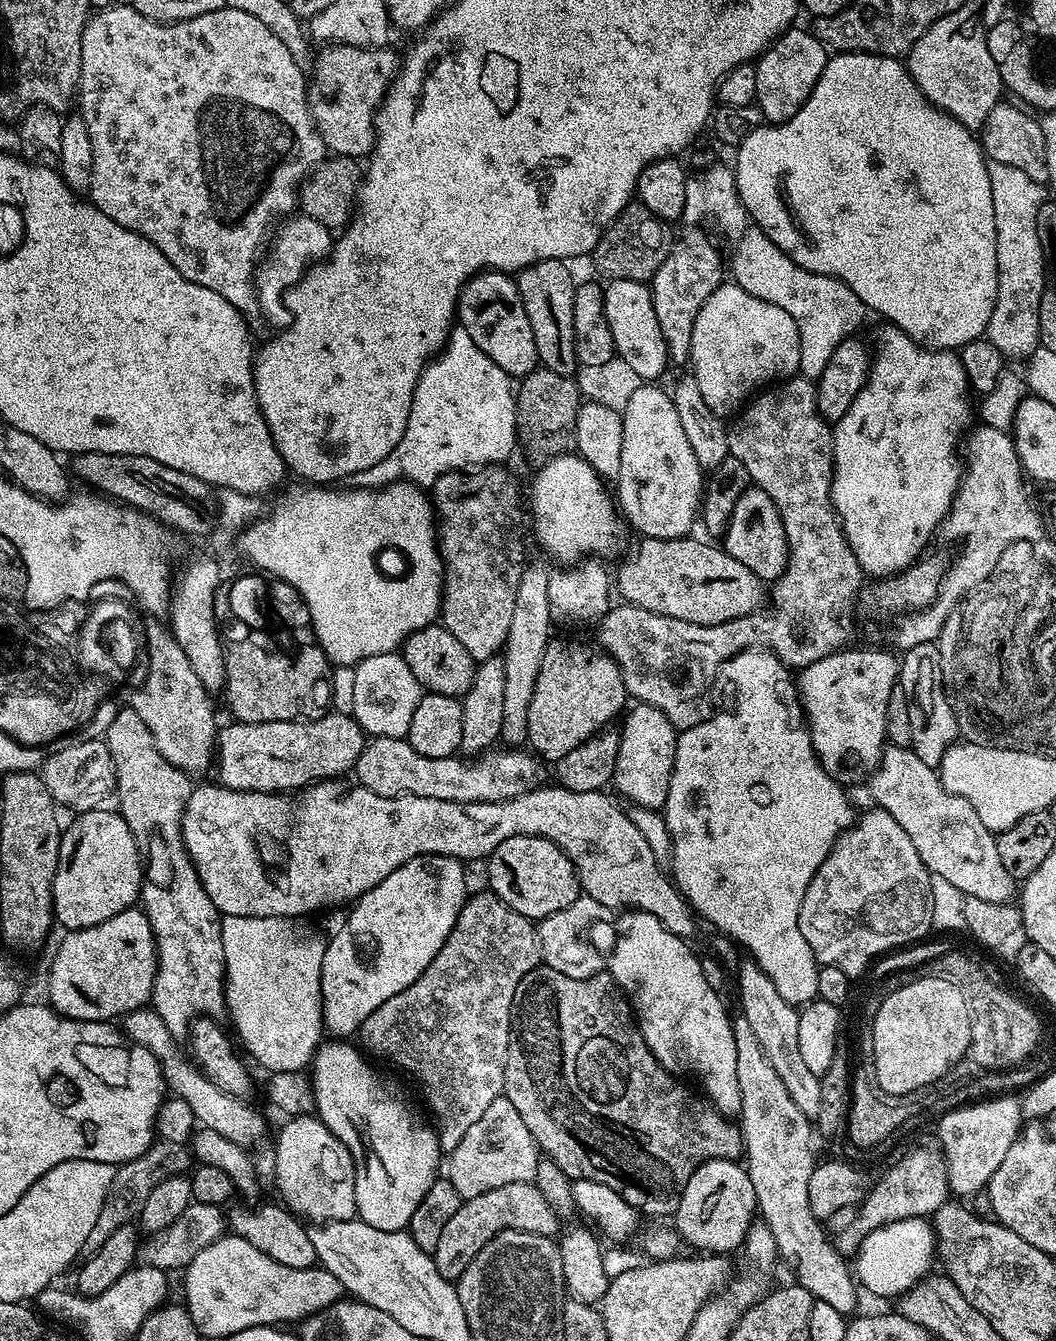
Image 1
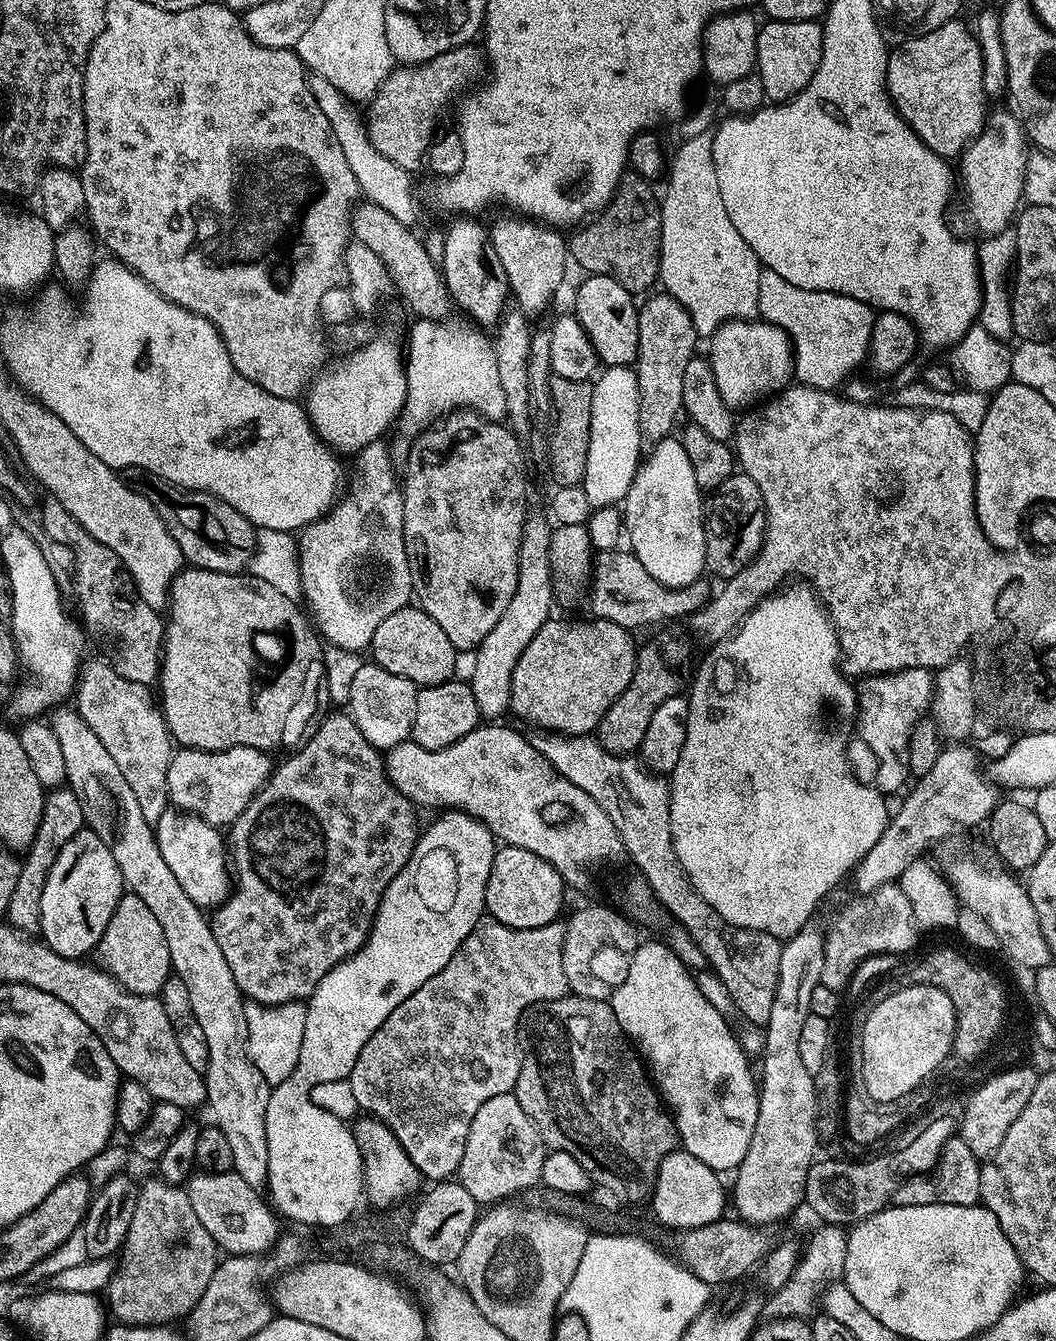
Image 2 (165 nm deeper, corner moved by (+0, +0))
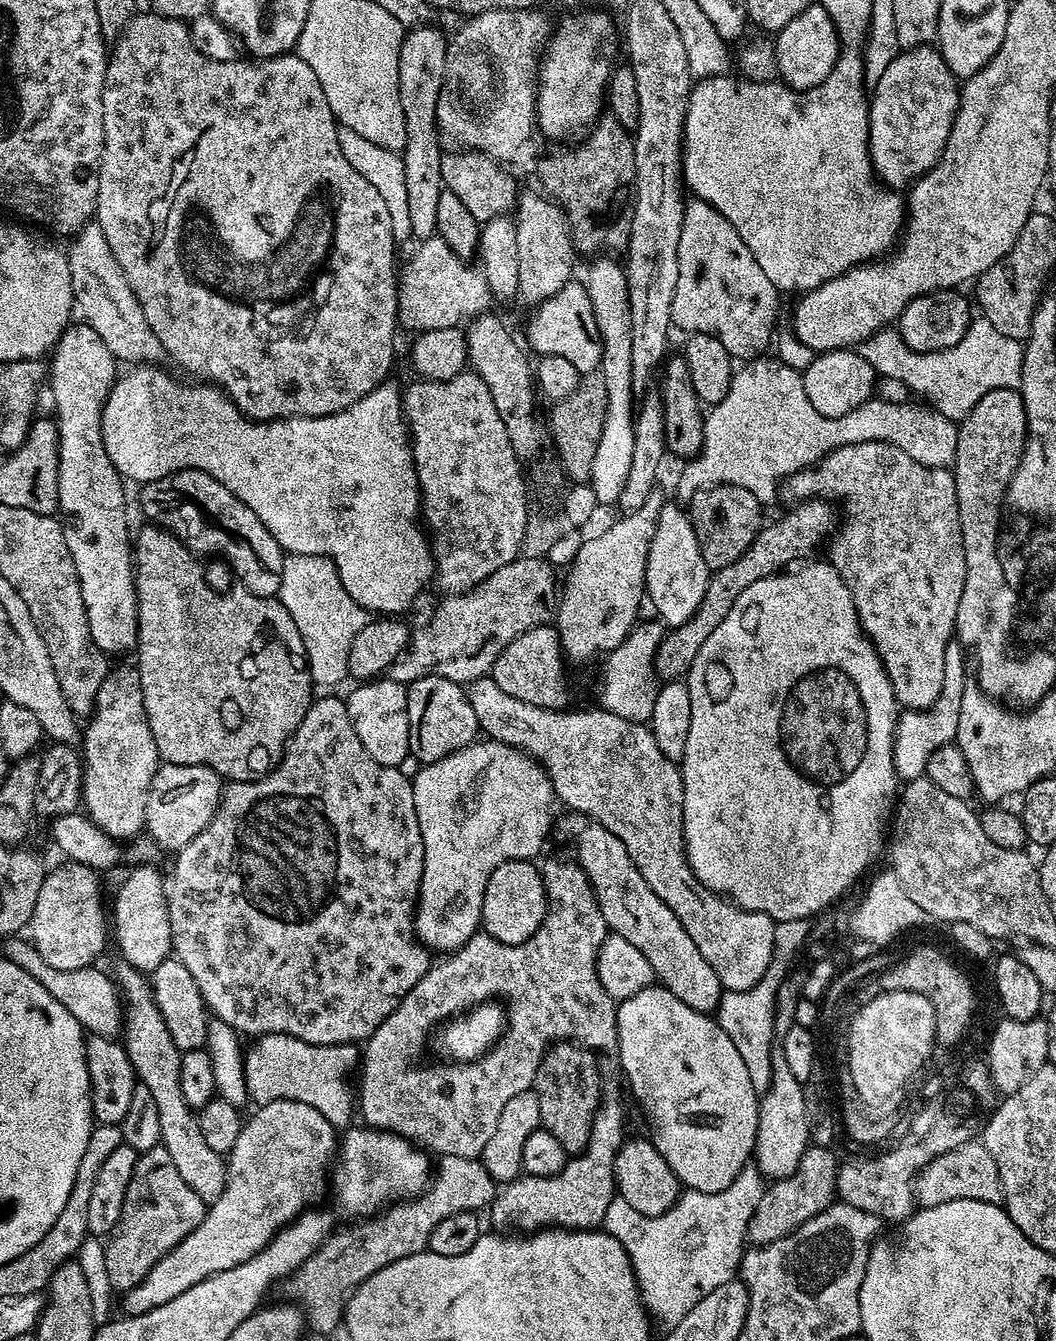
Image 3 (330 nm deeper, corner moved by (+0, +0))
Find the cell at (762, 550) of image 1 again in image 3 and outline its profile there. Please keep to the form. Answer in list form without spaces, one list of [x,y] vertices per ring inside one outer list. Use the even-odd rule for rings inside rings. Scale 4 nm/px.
[[[734,485],[713,486],[699,491],[690,503],[690,515],[702,558],[709,570],[730,566],[756,540],[761,530],[760,520],[762,504],[746,488]]]

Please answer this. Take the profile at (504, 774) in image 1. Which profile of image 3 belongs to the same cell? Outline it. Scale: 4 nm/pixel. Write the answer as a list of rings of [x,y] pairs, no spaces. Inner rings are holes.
[[[569,811],[564,815],[568,816],[562,817],[561,820],[559,817],[558,832],[560,828],[561,834],[576,847],[574,859],[590,878],[592,889],[596,892],[598,904],[609,929],[615,935],[626,938],[626,942],[638,946],[638,950],[642,950],[642,954],[646,954],[650,966],[656,971],[656,980],[663,987],[670,989],[674,995],[682,998],[682,1002],[686,1002],[694,1010],[709,1014],[715,1013],[719,1006],[722,989],[718,974],[714,974],[714,966],[710,966],[710,962],[706,962],[706,958],[702,958],[702,950],[698,950],[698,946],[694,946],[694,938],[690,938],[690,934],[686,934],[686,926],[682,926],[682,922],[674,914],[674,910],[670,910],[670,906],[666,906],[666,902],[662,902],[662,898],[658,898],[658,894],[654,894],[654,890],[650,890],[650,886],[646,886],[646,878],[642,878],[638,866],[634,866],[626,846],[622,846],[620,839],[610,830],[606,830],[606,826],[602,826],[586,815],[574,811]]]

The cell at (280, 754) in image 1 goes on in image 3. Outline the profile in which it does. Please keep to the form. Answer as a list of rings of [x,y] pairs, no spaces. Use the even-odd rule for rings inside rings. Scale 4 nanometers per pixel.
[[[161,763],[150,782],[150,790],[144,807],[144,828],[147,835],[156,843],[157,849],[169,848],[172,854],[180,851],[197,836],[210,822],[220,805],[222,795],[222,777],[213,768],[206,766],[182,766],[181,764]]]

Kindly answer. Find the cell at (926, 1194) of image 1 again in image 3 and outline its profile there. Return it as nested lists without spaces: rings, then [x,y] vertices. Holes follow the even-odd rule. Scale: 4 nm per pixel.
[[[976,1138],[967,1140],[962,1146],[954,1146],[954,1150],[934,1158],[916,1176],[914,1187],[916,1203],[920,1208],[942,1206],[942,1202],[954,1202],[955,1200],[973,1200],[998,1205],[1004,1203],[998,1162],[994,1162],[994,1154],[990,1154],[990,1150],[986,1150],[984,1143]]]

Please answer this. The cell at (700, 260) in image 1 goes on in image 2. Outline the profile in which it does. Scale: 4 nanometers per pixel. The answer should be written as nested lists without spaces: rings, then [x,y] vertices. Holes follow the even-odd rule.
[[[649,295],[645,304],[639,305],[638,318],[638,354],[634,371],[638,378],[638,430],[641,441],[649,445],[659,440],[667,440],[673,435],[672,427],[676,424],[676,415],[681,415],[682,377],[692,357],[697,355],[698,335],[690,314],[672,296]]]

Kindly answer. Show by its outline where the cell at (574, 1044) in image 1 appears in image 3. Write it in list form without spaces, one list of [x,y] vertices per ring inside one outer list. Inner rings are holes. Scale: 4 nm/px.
[[[557,1042],[544,1053],[538,1066],[534,1091],[538,1098],[541,1125],[570,1154],[583,1152],[592,1133],[592,1122],[601,1100],[602,1068],[596,1065],[595,1051],[578,1043]]]

